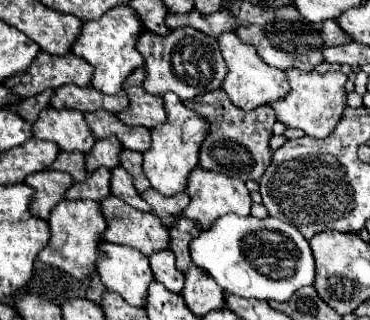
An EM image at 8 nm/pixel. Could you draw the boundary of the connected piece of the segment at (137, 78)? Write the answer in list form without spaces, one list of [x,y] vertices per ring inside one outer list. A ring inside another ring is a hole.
[[[137,68],[129,78],[127,84],[123,86],[129,100],[131,108],[127,112],[117,114],[119,120],[123,120],[127,126],[145,126],[145,128],[155,128],[159,124],[167,122],[165,106],[161,96],[151,96],[143,90],[143,80],[147,78],[145,68]]]

